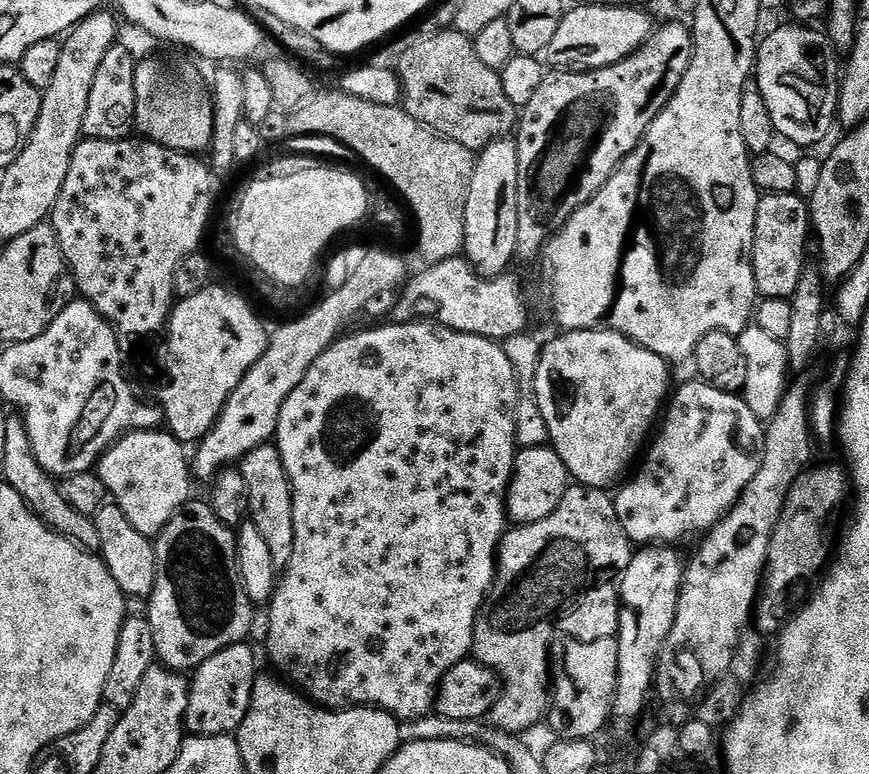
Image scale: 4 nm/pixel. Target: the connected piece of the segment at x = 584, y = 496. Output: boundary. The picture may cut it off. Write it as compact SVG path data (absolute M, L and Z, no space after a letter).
M573 483L564 491L562 502L558 502L558 508L554 510L554 514L542 518L542 522L530 522L529 524L509 527L500 539L500 546L496 554L496 576L492 579L488 597L484 600L480 613L476 615L471 651L471 655L477 662L484 664L500 678L500 697L497 698L490 713L490 723L493 728L500 728L503 732L525 734L524 732L530 731L539 720L541 723L547 717L550 696L546 691L546 677L550 672L550 649L557 638L564 637L582 642L594 642L598 638L615 637L620 621L618 581L632 560L634 545L622 530L616 517L616 505L613 497L608 495L609 493L603 488L588 488L584 484Z

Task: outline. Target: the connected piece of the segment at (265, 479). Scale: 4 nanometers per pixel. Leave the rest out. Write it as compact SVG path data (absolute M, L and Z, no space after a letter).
M269 442L250 450L238 462L242 478L248 491L248 516L250 523L258 526L266 541L273 569L288 567L290 554L294 554L294 516L292 514L292 487L284 469L284 463L275 443Z

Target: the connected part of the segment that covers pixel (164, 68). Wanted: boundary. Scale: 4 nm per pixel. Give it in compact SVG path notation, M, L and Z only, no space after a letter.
M156 58L140 60L135 70L137 131L175 152L200 154L213 140L213 106L205 77L190 64L172 66Z

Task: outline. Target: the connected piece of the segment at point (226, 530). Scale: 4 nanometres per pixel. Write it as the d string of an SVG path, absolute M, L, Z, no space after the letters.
M189 499L188 503L182 505L160 535L155 537L156 577L152 594L146 600L146 618L150 622L150 634L154 634L156 660L163 667L181 674L191 673L202 662L206 662L206 658L218 654L218 650L226 646L245 643L252 632L254 612L244 588L228 588L237 579L235 531L216 517L211 503L204 501L203 504L196 499Z

